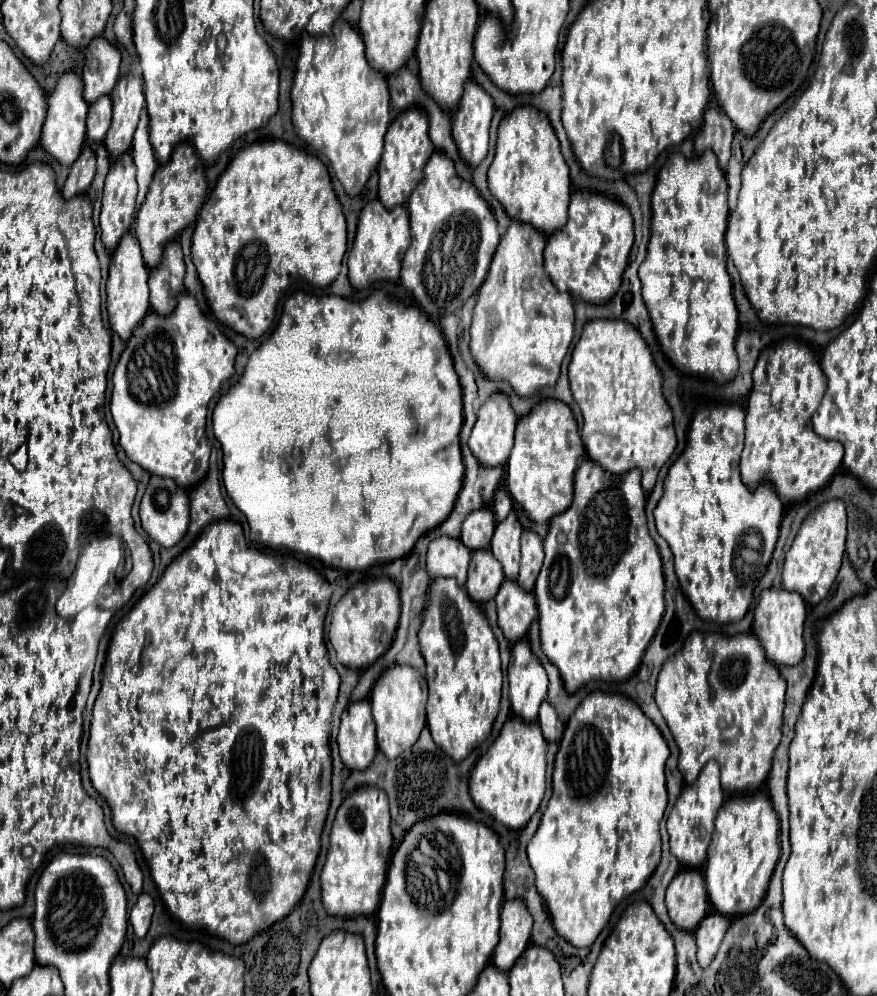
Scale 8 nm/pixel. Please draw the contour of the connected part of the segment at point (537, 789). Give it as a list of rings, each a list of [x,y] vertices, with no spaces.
[[[509,718],[493,746],[477,760],[471,772],[469,794],[473,802],[503,826],[511,830],[525,828],[545,794],[545,752],[547,742],[537,722]]]

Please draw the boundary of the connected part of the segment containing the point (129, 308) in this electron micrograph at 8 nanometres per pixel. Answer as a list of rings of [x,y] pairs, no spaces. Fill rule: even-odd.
[[[127,232],[111,256],[111,270],[109,270],[109,278],[107,278],[109,324],[121,336],[121,340],[129,340],[129,336],[133,334],[133,328],[137,328],[137,324],[143,320],[143,316],[149,310],[147,276],[149,276],[149,270],[145,268],[139,242],[135,240],[135,236],[131,232]]]

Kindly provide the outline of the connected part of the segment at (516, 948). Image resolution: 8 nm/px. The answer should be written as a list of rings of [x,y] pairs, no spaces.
[[[507,900],[501,910],[501,940],[493,954],[493,964],[501,972],[509,972],[521,952],[529,946],[533,916],[529,914],[523,900]]]

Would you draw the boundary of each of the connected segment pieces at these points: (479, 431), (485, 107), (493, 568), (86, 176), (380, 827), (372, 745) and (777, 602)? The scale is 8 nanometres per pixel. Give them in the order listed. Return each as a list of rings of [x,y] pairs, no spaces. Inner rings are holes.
[[[493,394],[477,412],[469,448],[485,466],[503,466],[513,448],[517,416],[503,394]]]
[[[469,80],[453,116],[453,140],[461,158],[471,166],[479,166],[489,152],[489,124],[493,116],[493,98]]]
[[[489,550],[473,552],[469,564],[469,576],[465,584],[465,590],[473,602],[485,604],[491,598],[495,598],[503,580],[505,576],[501,572],[501,564],[495,560],[495,556]]]
[[[85,146],[81,156],[71,166],[71,172],[69,172],[65,186],[61,190],[65,200],[71,200],[77,194],[85,194],[93,182],[93,176],[95,176],[95,154],[89,146]]]
[[[359,788],[339,806],[331,830],[327,862],[321,872],[323,906],[329,916],[371,916],[379,908],[393,846],[389,824],[389,802],[379,788]]]
[[[369,700],[351,702],[345,708],[337,742],[341,760],[349,770],[367,770],[371,766],[377,754],[377,742]]]
[[[785,588],[761,590],[759,602],[755,606],[753,634],[761,640],[765,658],[773,666],[795,666],[803,660],[805,656],[803,624],[805,624],[805,600],[799,592],[785,590]]]

